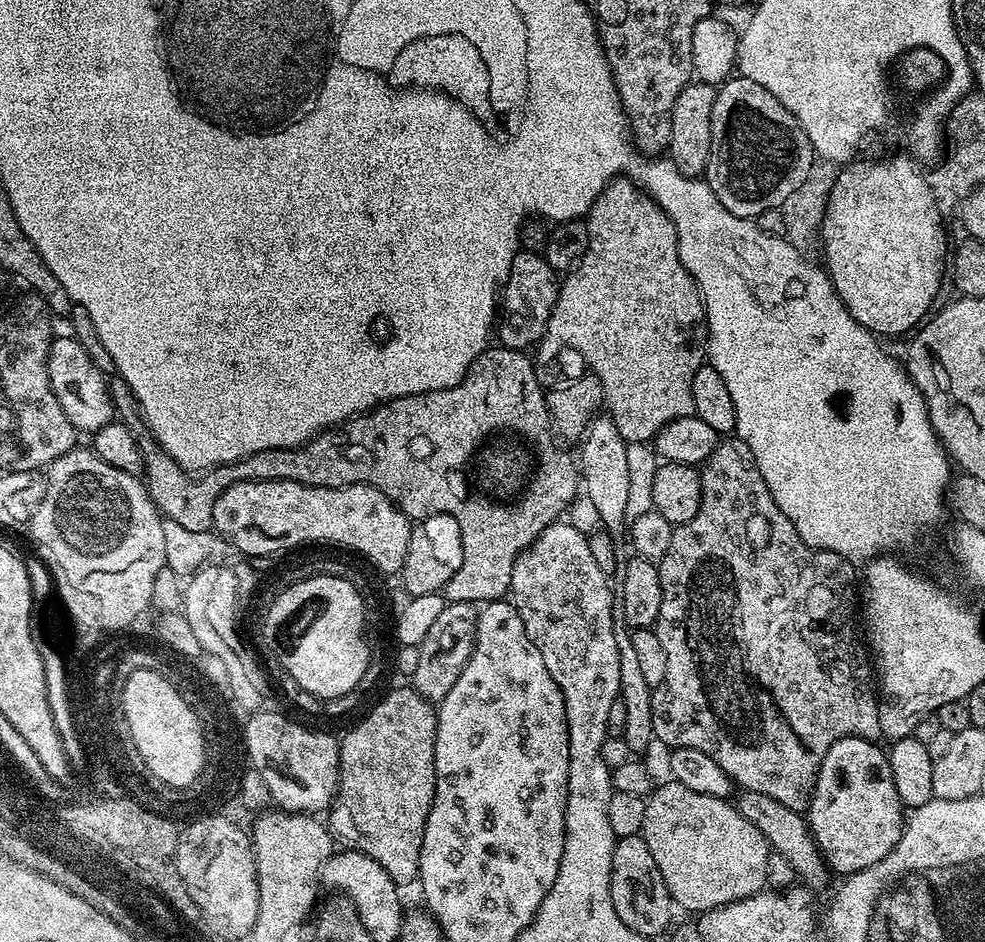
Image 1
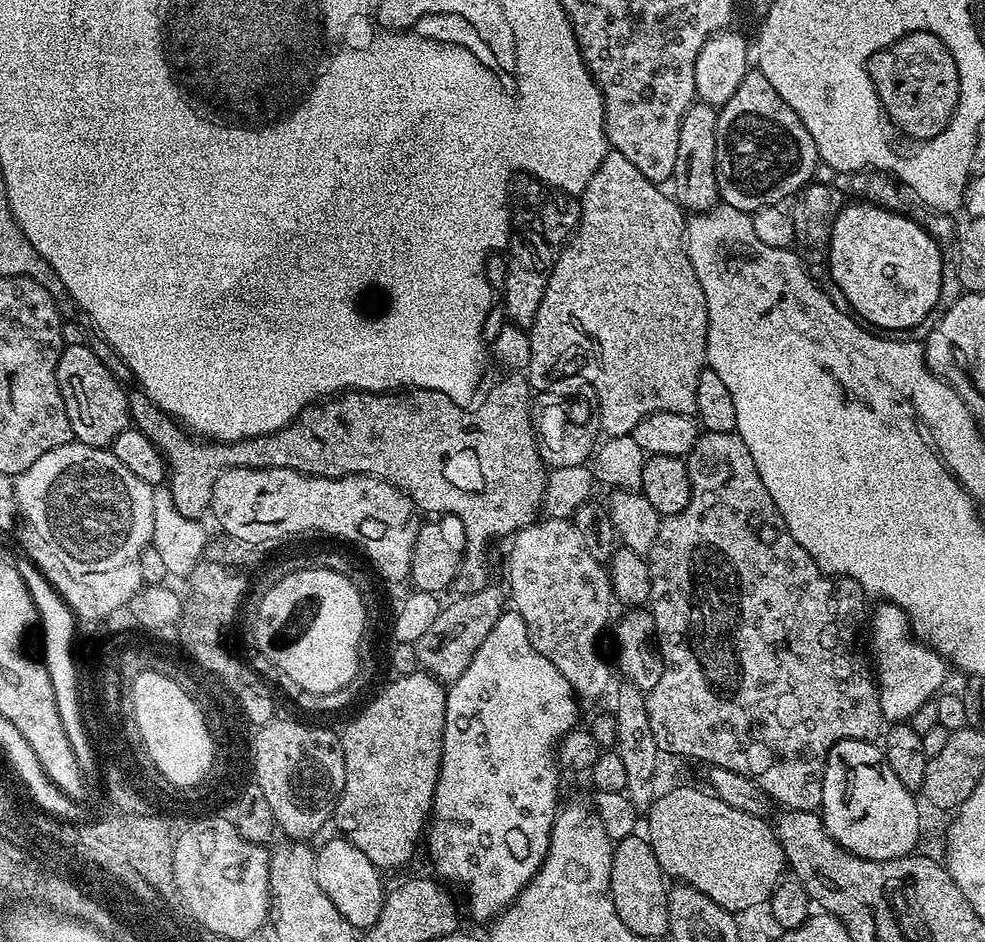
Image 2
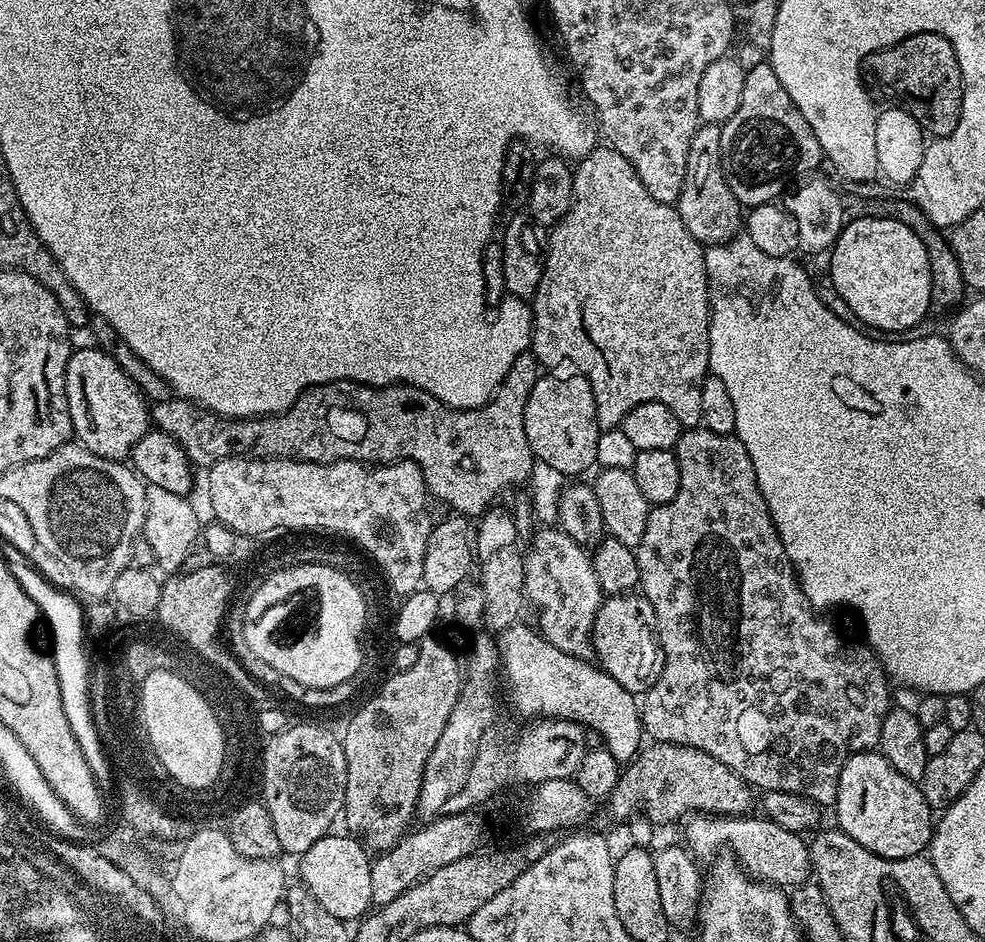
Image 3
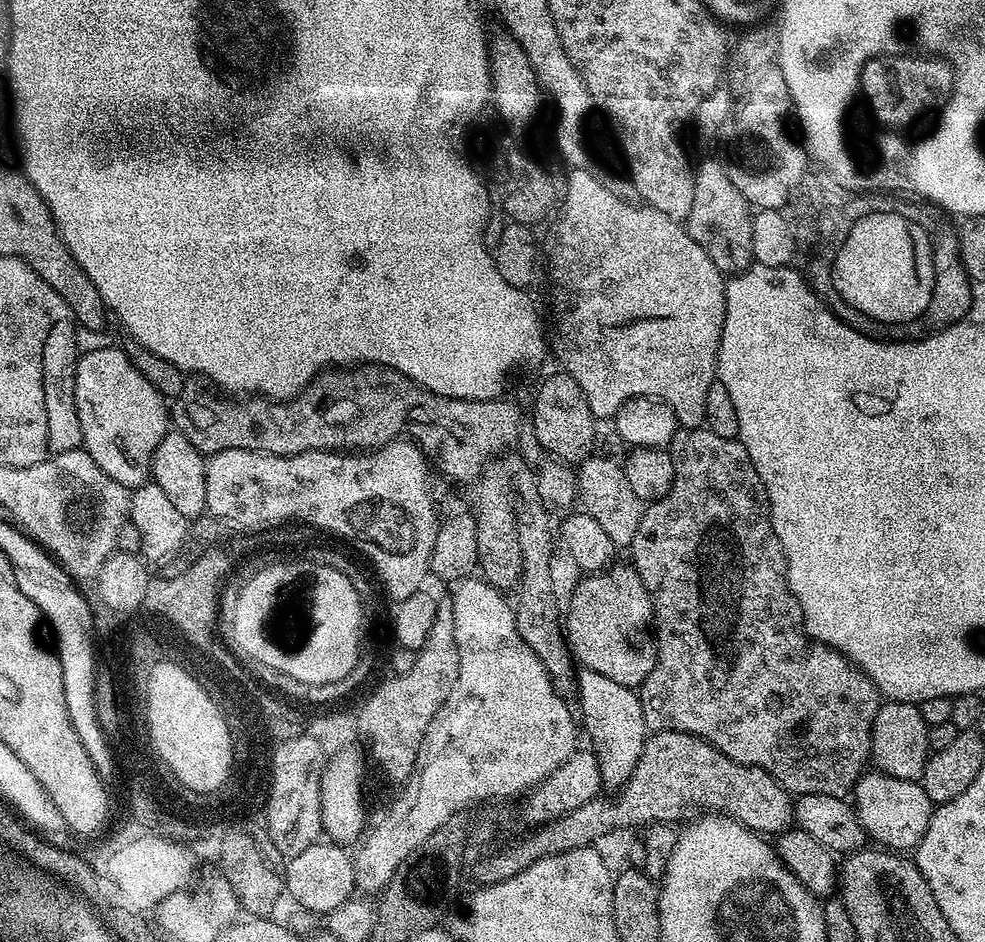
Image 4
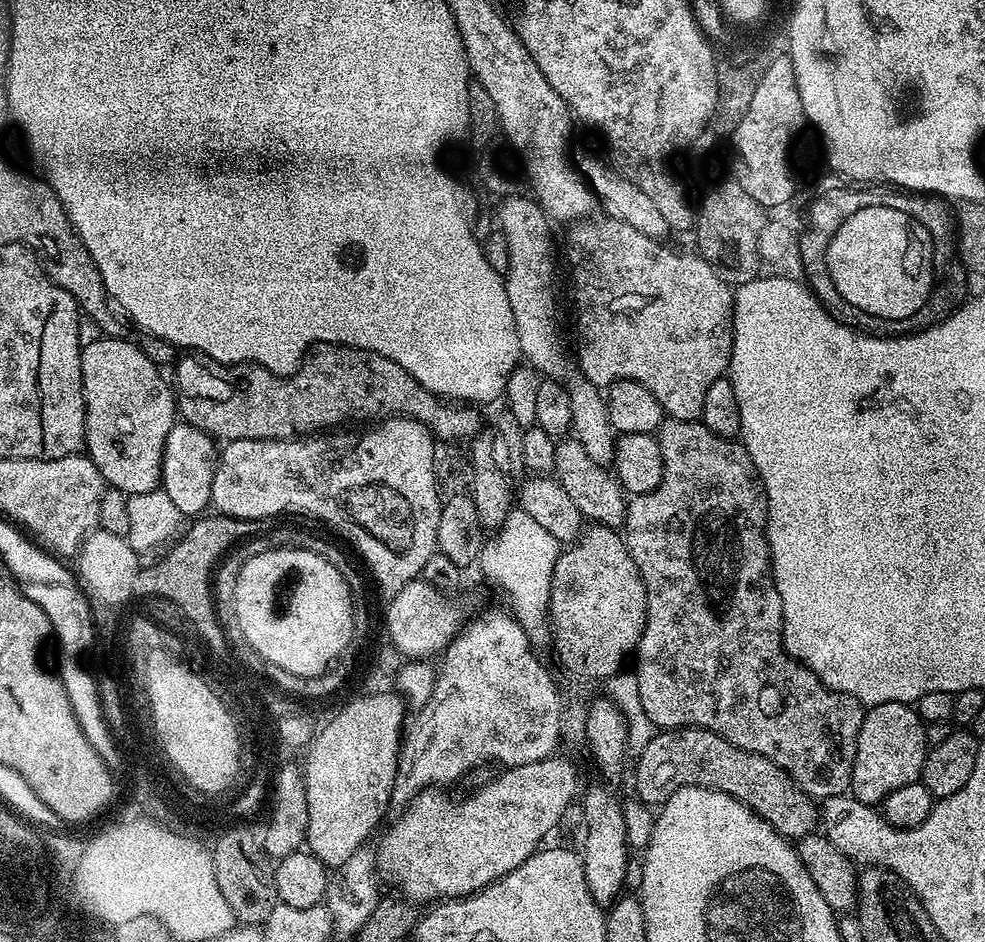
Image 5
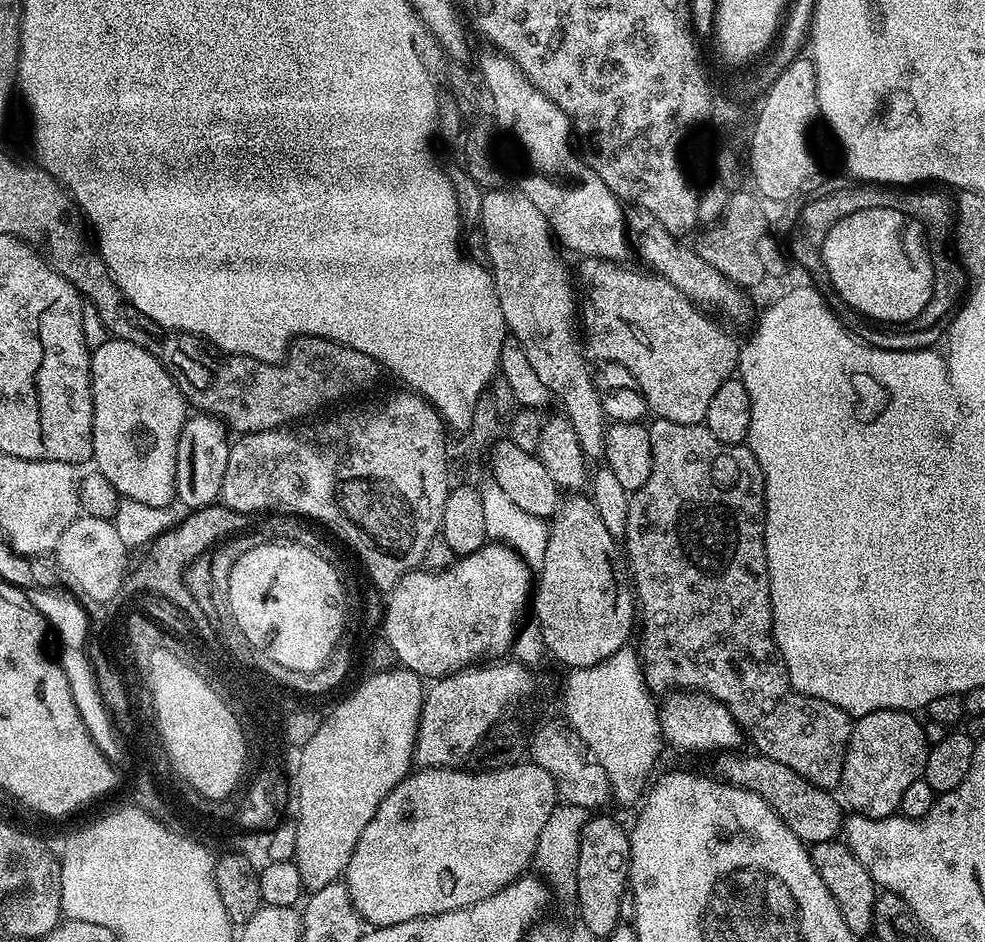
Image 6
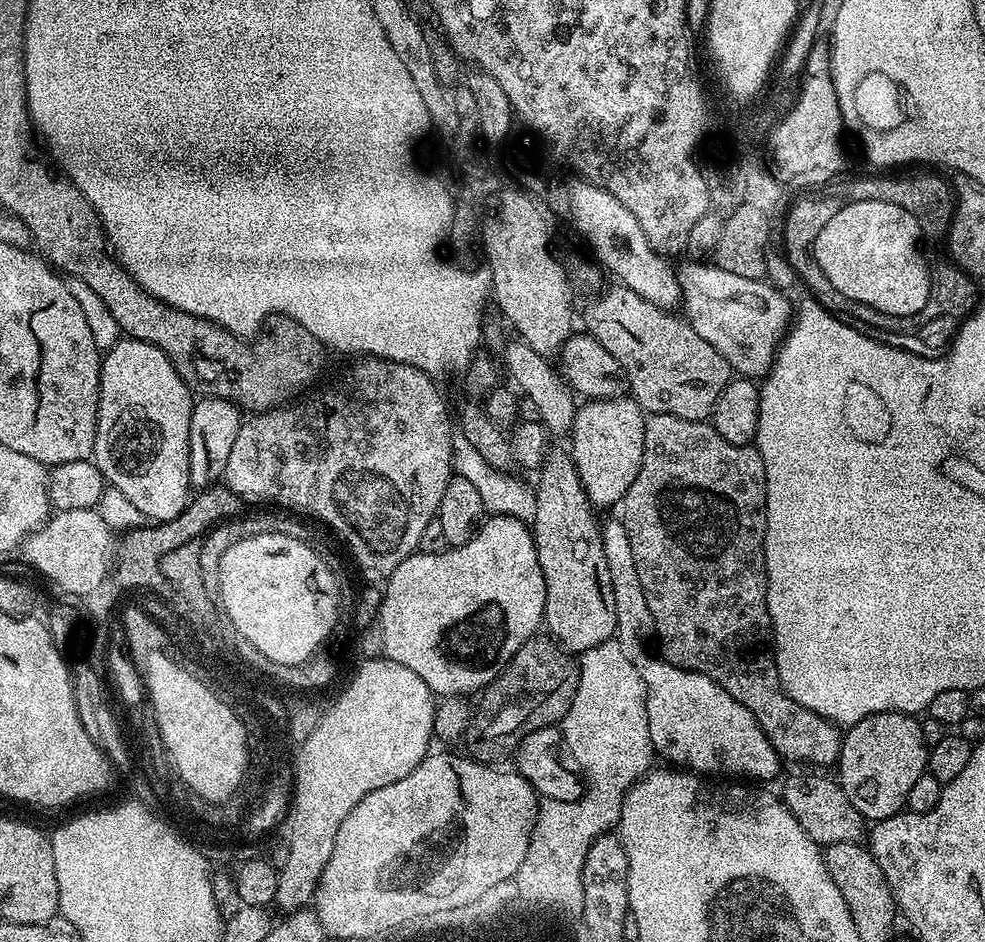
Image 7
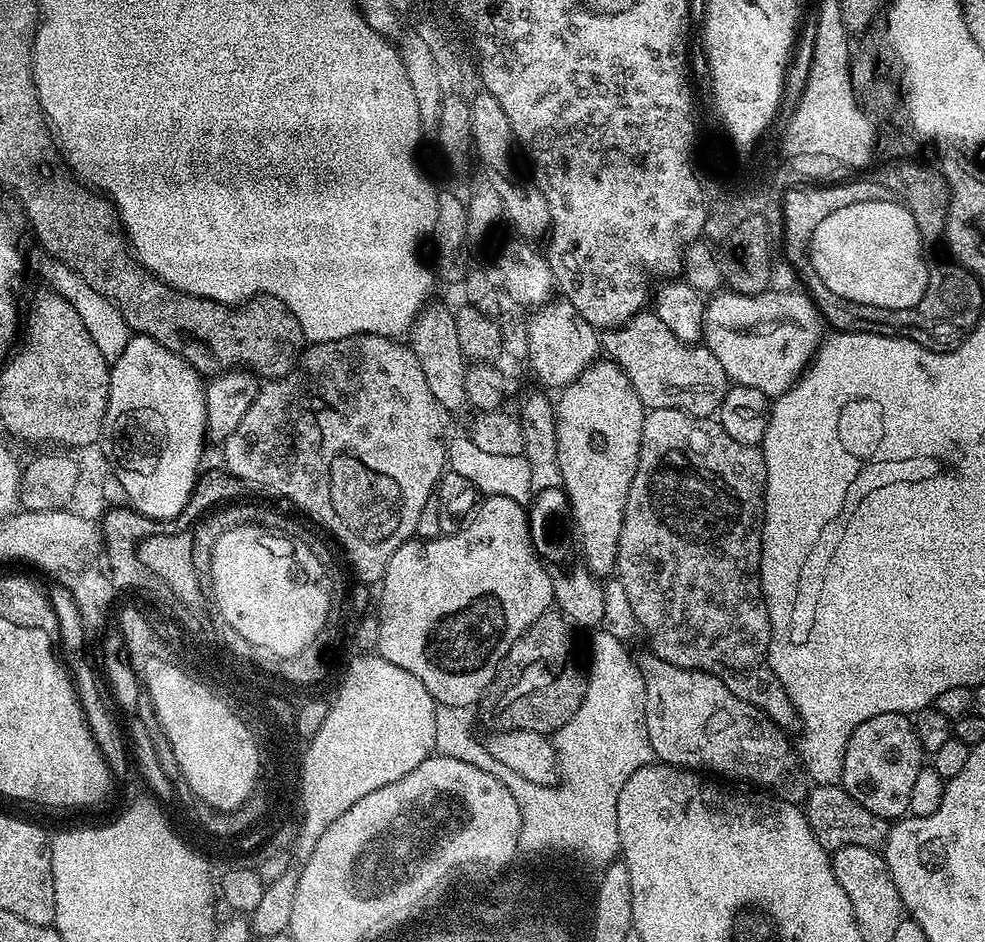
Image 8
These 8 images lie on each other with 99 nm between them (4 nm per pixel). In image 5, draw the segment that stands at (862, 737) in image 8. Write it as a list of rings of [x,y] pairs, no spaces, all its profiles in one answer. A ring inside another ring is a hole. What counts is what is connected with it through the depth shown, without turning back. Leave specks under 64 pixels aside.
[[[882,702],[865,711],[862,730],[858,730],[858,750],[854,754],[850,785],[851,795],[858,802],[883,805],[884,799],[894,794],[894,790],[919,781],[929,749],[924,726],[911,704]]]

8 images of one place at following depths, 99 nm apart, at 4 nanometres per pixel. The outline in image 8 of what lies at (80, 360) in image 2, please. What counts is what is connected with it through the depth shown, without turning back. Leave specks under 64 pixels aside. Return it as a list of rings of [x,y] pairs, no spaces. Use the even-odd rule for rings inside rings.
[[[133,335],[126,342],[126,350],[111,361],[108,401],[98,448],[104,452],[111,473],[122,482],[128,504],[150,520],[173,520],[194,490],[208,435],[204,386],[205,381],[196,369],[149,336]]]

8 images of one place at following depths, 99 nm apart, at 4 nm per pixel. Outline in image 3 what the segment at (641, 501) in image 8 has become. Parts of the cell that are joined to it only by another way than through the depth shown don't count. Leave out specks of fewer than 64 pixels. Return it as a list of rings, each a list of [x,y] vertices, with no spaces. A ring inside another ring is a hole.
[[[703,426],[689,428],[681,431],[674,451],[680,475],[678,494],[674,494],[669,504],[655,505],[649,511],[646,530],[642,530],[642,542],[638,542],[634,549],[640,575],[638,588],[650,602],[650,606],[654,606],[656,634],[660,638],[662,653],[660,677],[656,679],[652,689],[642,696],[640,720],[644,723],[647,739],[657,744],[681,744],[706,750],[706,754],[718,758],[722,766],[730,766],[730,770],[734,770],[734,774],[752,785],[753,789],[764,792],[782,790],[805,796],[821,806],[835,805],[838,778],[849,756],[856,752],[871,752],[879,745],[882,722],[890,711],[889,677],[867,643],[855,644],[854,641],[839,636],[830,621],[816,617],[819,616],[817,609],[812,607],[800,589],[796,569],[782,546],[778,530],[768,512],[766,498],[762,498],[762,490],[756,481],[750,454],[746,454],[746,446],[742,446],[740,439],[735,434],[714,434],[714,430]]]

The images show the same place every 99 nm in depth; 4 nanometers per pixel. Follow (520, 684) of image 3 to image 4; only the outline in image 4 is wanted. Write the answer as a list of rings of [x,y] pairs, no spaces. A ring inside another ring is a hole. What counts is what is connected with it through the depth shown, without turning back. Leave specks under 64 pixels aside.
[[[581,671],[577,682],[579,700],[581,702],[582,728],[588,731],[591,751],[596,753],[600,778],[612,790],[624,787],[625,782],[634,774],[634,766],[638,766],[638,758],[642,758],[642,746],[650,733],[642,718],[642,702],[637,689],[618,686],[603,674]]]

